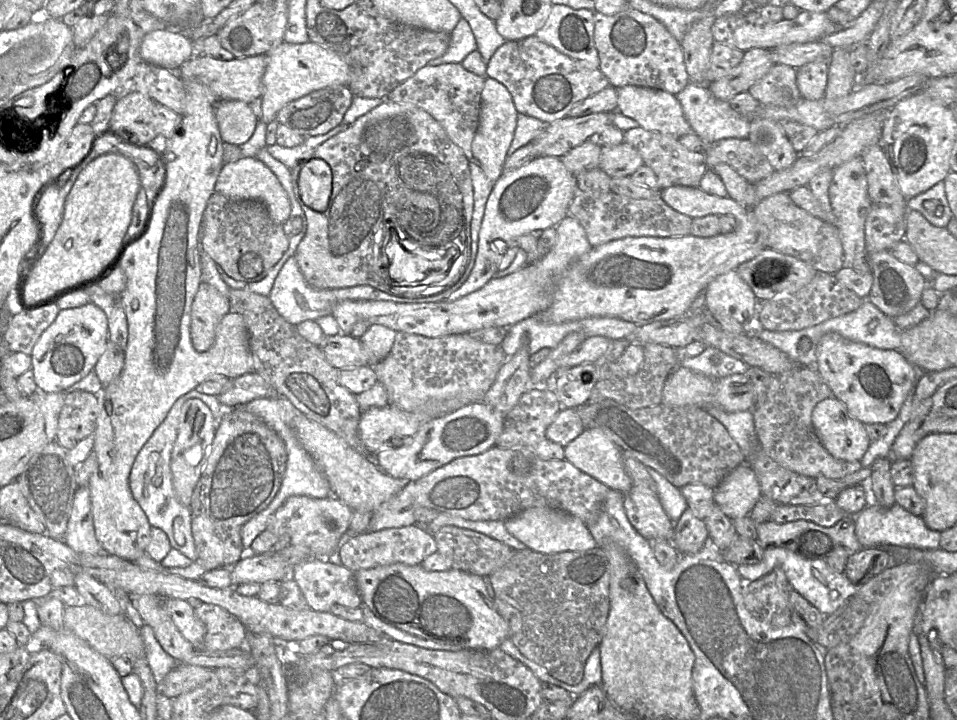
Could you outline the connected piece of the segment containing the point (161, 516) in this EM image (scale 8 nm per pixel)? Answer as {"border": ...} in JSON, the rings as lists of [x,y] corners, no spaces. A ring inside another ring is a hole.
{"border":[[[194,389],[179,397],[173,404],[164,420],[159,424],[148,441],[138,453],[129,475],[129,488],[133,498],[144,511],[151,527],[162,529],[168,536],[172,549],[178,550],[191,561],[196,561],[197,553],[191,529],[190,506],[183,505],[176,497],[170,468],[171,454],[177,438],[179,414],[183,404],[197,398],[203,402],[203,393]],[[180,518],[180,531],[184,536],[184,545],[179,545],[174,538],[174,521]]]}

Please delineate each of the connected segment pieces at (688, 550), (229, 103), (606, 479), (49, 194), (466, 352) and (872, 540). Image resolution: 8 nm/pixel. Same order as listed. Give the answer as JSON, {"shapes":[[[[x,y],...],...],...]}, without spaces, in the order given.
{"shapes":[[[[687,508],[680,519],[674,523],[670,542],[680,555],[693,555],[698,553],[708,538],[708,530],[704,520],[698,519]]],[[[225,100],[214,107],[223,142],[240,146],[252,136],[258,118],[249,104],[239,100]]],[[[586,429],[564,452],[567,461],[609,489],[626,493],[633,487],[624,469],[623,451],[601,429]]],[[[73,172],[69,180],[50,187],[42,196],[38,213],[44,224],[44,250],[53,240],[63,220],[65,202],[80,172]]],[[[397,332],[390,353],[374,371],[387,391],[389,404],[404,411],[415,411],[428,399],[456,399],[464,407],[483,400],[508,358],[501,346],[481,342],[470,333],[427,338]]],[[[870,502],[855,516],[855,534],[863,548],[882,546],[934,550],[940,548],[940,533],[928,528],[922,516],[913,515],[896,503],[890,508],[883,508]]]]}

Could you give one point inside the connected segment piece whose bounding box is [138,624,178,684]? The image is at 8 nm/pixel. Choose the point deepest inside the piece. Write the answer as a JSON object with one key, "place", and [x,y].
{"place":[160,663]}

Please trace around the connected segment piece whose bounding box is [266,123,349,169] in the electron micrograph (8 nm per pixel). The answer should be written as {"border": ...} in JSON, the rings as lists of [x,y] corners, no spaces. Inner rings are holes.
{"border":[[[341,123],[336,129],[334,128],[324,135],[306,137],[302,144],[295,147],[288,148],[273,144],[267,145],[266,148],[270,155],[276,160],[283,163],[289,169],[293,169],[303,161],[310,160],[318,146],[334,137],[336,134],[346,130],[348,126],[347,124]]]}

